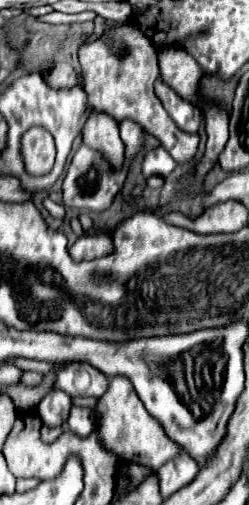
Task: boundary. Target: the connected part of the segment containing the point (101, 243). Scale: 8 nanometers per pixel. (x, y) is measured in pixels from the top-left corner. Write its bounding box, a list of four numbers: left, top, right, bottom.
[69,232,115,262]

